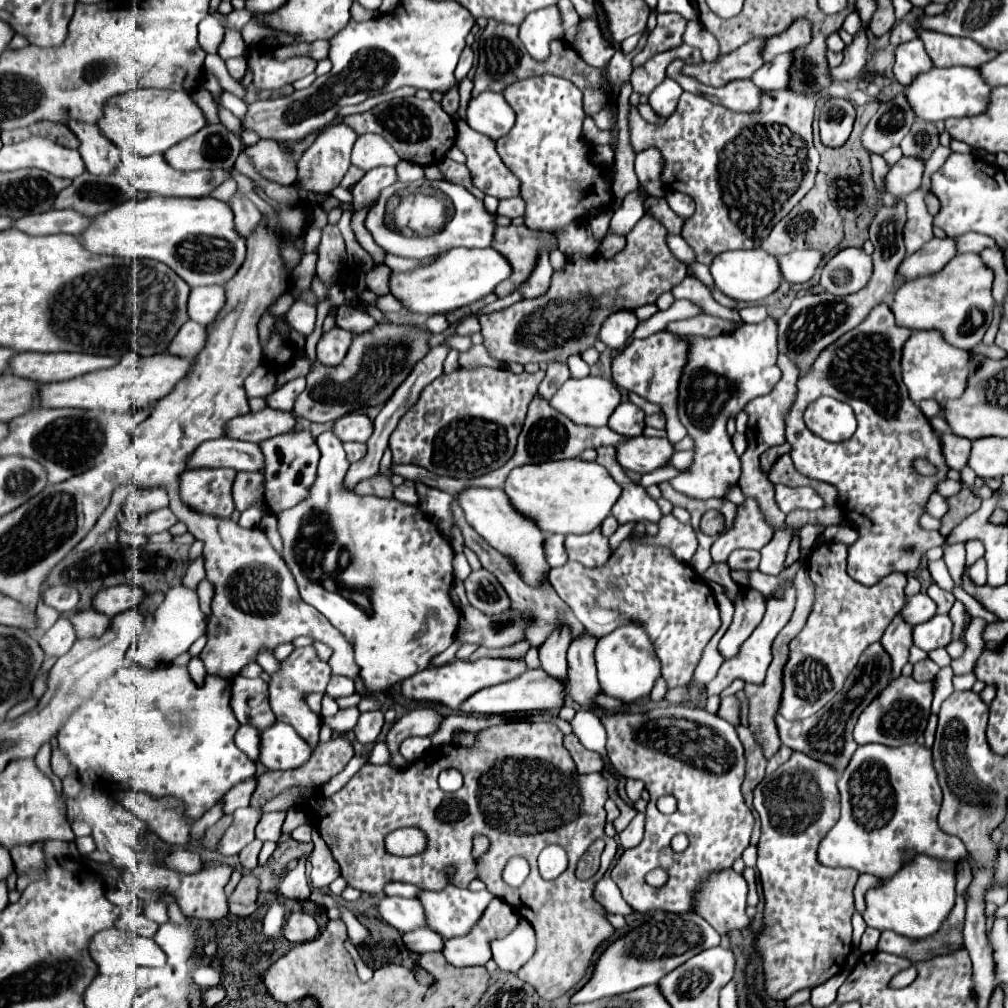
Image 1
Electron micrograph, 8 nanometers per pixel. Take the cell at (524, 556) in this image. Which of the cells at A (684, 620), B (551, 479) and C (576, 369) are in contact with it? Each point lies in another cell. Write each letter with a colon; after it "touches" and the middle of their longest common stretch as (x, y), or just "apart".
A: touches (548, 575)
B: touches (524, 514)
C: apart

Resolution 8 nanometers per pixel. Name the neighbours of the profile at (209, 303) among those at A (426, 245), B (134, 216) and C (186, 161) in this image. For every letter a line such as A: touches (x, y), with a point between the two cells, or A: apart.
A: apart
B: touches (205, 284)
C: apart

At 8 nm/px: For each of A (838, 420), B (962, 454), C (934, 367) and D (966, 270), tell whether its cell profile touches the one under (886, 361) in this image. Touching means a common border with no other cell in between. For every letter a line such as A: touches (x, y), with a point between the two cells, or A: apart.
A: touches (821, 436)
B: touches (943, 454)
C: touches (901, 372)
D: touches (895, 319)

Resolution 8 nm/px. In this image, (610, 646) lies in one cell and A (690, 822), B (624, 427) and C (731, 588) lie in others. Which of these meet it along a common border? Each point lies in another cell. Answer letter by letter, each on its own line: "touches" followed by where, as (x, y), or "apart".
A: touches (596, 668)
B: apart
C: apart

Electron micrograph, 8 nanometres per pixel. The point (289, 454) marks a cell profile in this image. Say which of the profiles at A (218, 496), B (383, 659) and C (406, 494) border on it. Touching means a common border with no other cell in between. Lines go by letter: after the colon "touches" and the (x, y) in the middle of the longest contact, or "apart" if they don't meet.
A: apart
B: touches (312, 483)
C: apart

